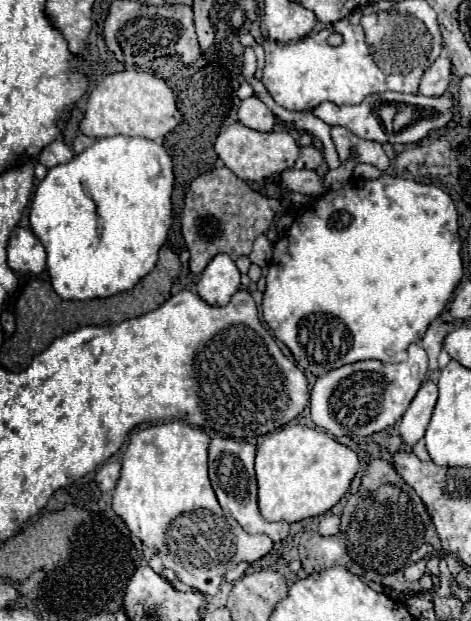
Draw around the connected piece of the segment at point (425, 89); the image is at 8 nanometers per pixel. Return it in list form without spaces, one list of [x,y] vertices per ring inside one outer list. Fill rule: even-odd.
[[[442,54],[422,76],[418,92],[422,96],[442,96],[448,88],[452,80],[452,72],[450,72],[450,60]]]

